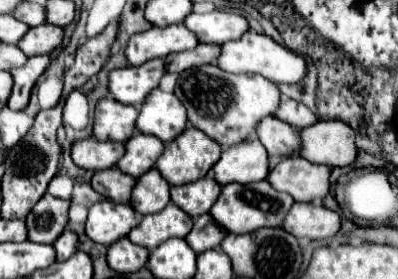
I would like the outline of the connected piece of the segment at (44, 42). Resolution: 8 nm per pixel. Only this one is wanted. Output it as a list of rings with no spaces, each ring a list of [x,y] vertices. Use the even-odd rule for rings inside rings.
[[[43,24],[29,28],[27,36],[23,36],[23,40],[19,42],[19,48],[27,56],[39,56],[39,54],[51,54],[55,48],[61,46],[61,42],[63,42],[63,28]]]

